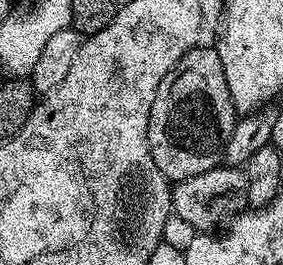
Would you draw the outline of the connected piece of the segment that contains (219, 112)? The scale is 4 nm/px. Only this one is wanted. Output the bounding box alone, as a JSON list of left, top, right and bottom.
[148,47,237,183]

